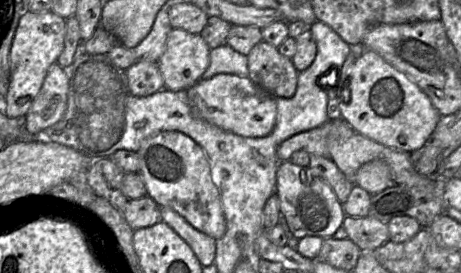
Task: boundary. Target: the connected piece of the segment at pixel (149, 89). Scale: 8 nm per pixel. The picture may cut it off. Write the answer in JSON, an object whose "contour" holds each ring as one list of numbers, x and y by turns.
{"contour":[[135,62,126,70,126,77,128,88,136,97,147,97,165,88,158,64,154,62]]}

